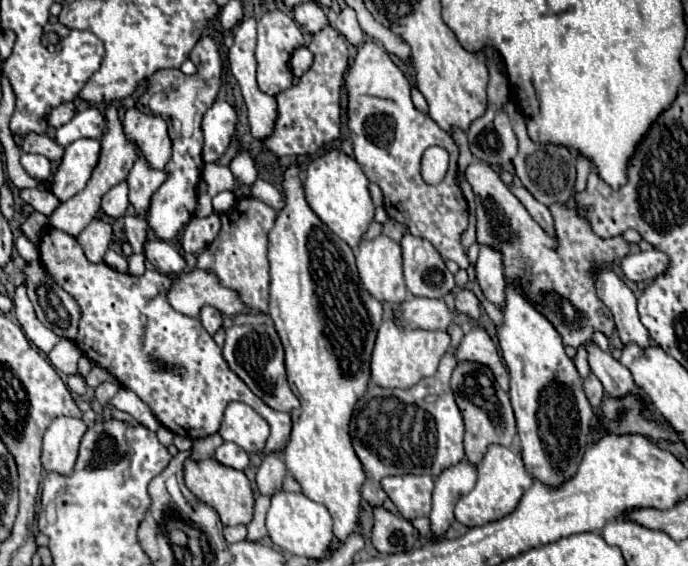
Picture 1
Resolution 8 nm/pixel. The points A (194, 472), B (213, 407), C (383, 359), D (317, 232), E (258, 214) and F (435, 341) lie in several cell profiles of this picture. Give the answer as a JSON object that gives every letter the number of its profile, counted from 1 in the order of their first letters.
{"A":1,"B":2,"C":3,"D":4,"E":5,"F":3}

